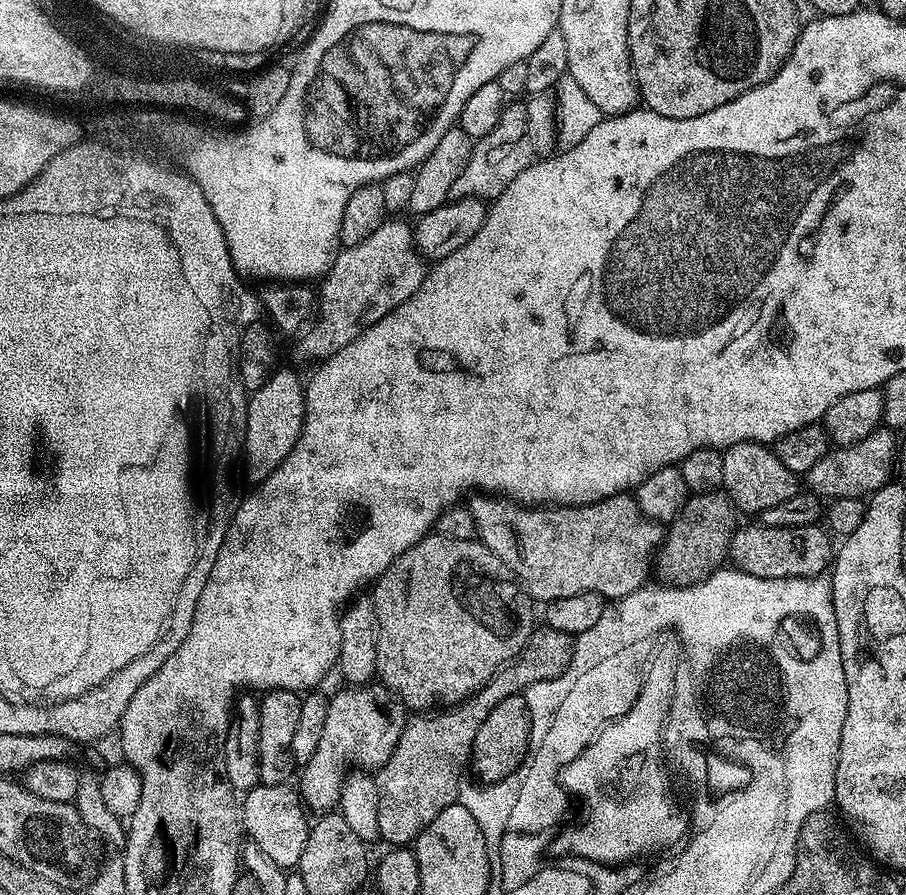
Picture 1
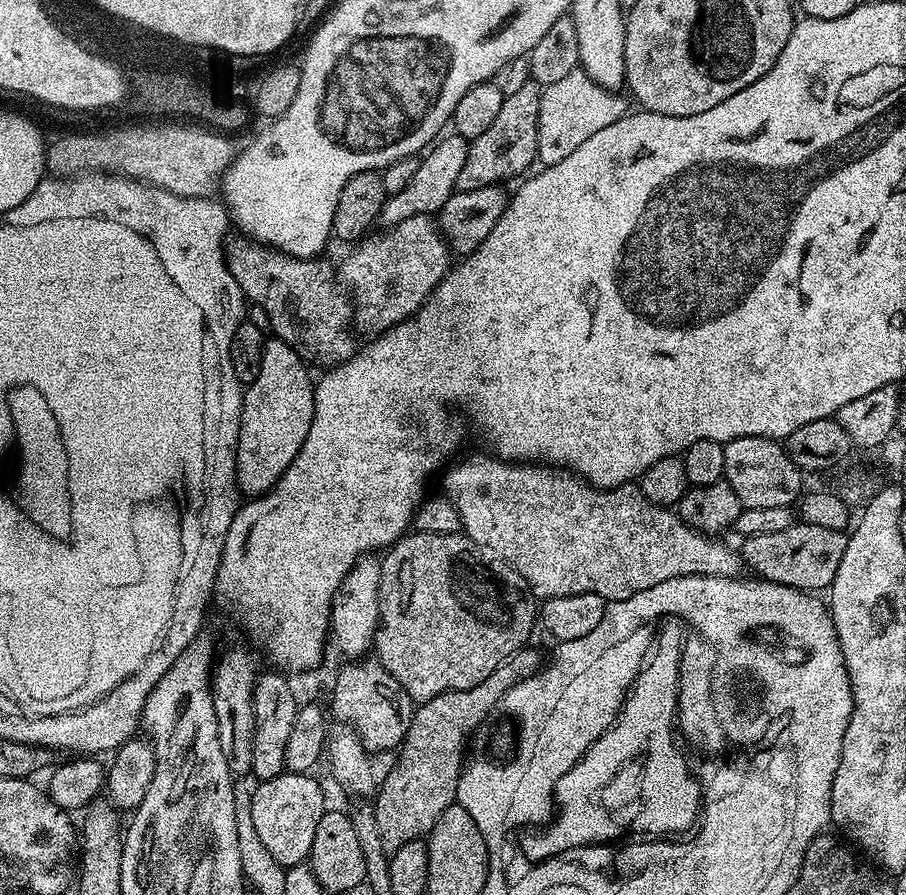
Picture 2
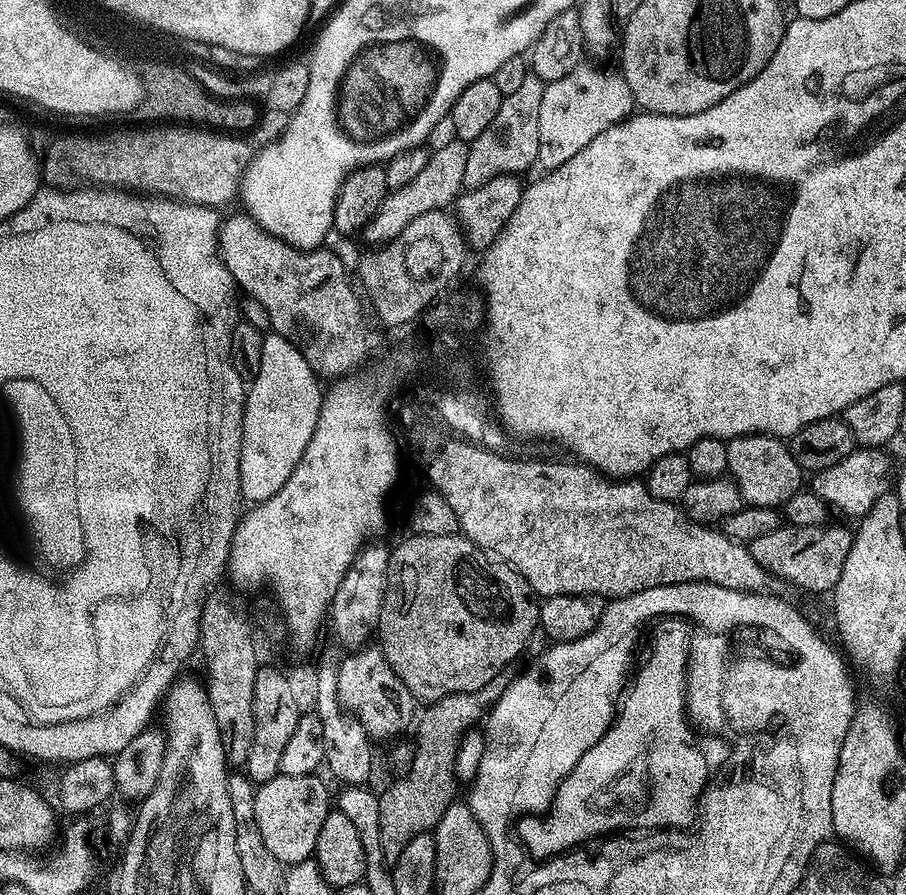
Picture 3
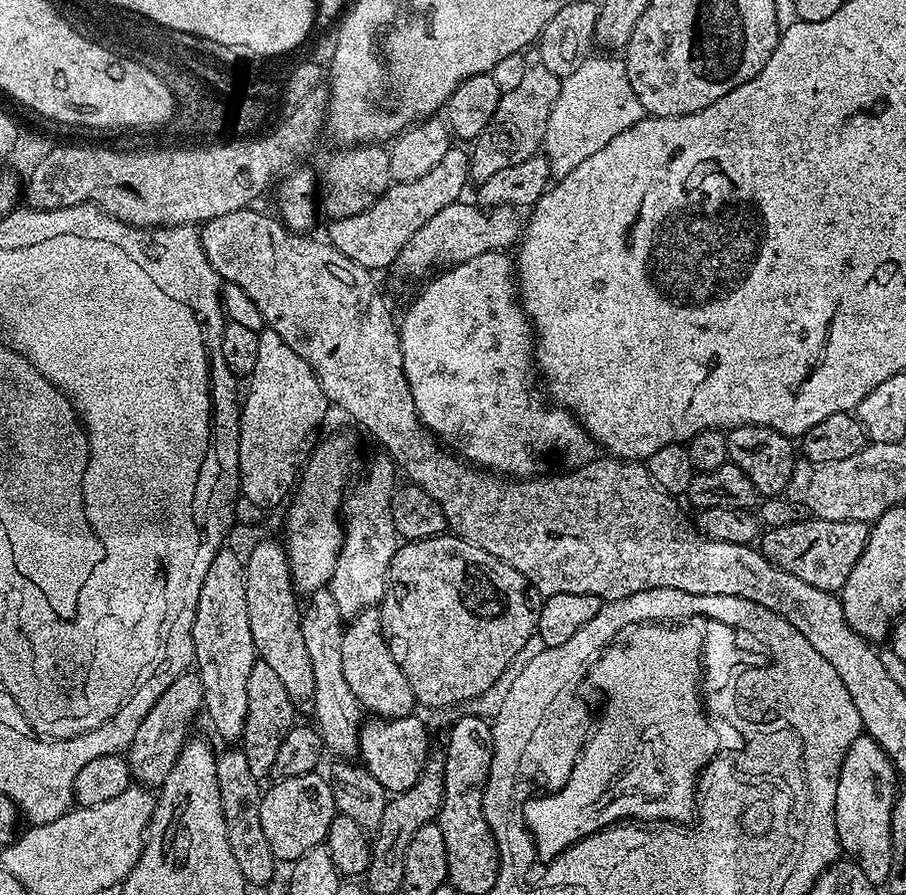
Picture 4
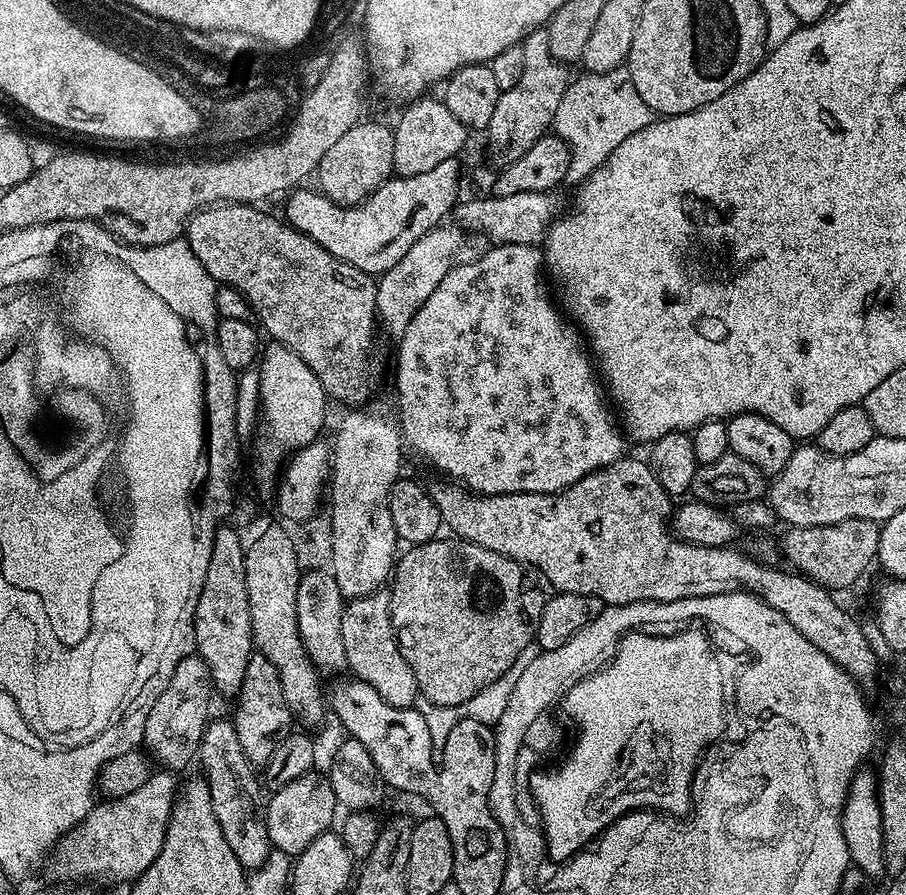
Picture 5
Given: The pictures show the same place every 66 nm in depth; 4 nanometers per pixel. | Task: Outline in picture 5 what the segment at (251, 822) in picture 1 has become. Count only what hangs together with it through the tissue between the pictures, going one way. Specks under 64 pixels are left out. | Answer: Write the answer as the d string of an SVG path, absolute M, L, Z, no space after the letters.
M313 770L302 778L294 778L294 782L286 782L286 786L275 789L272 797L267 797L264 809L266 830L270 834L270 842L277 852L284 852L289 858L300 855L314 838L333 827L332 819L338 813L336 795L330 786L327 775Z

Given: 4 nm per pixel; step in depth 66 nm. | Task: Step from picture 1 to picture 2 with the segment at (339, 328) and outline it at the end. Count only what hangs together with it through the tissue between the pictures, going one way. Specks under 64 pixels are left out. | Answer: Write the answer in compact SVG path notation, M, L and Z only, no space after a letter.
M415 216L414 218L406 218L406 222L401 224L391 225L381 236L377 234L369 235L367 238L361 239L359 243L355 245L356 248L348 257L344 260L344 265L339 265L338 276L342 281L343 287L350 290L350 299L354 305L354 324L355 327L360 328L373 328L373 333L379 334L384 331L385 328L393 328L395 324L401 324L402 321L408 319L416 313L424 303L427 302L432 291L436 289L439 284L444 280L444 275L448 272L448 269L452 267L454 263L453 253L450 251L450 245L443 232L440 231L437 221L432 216Z

